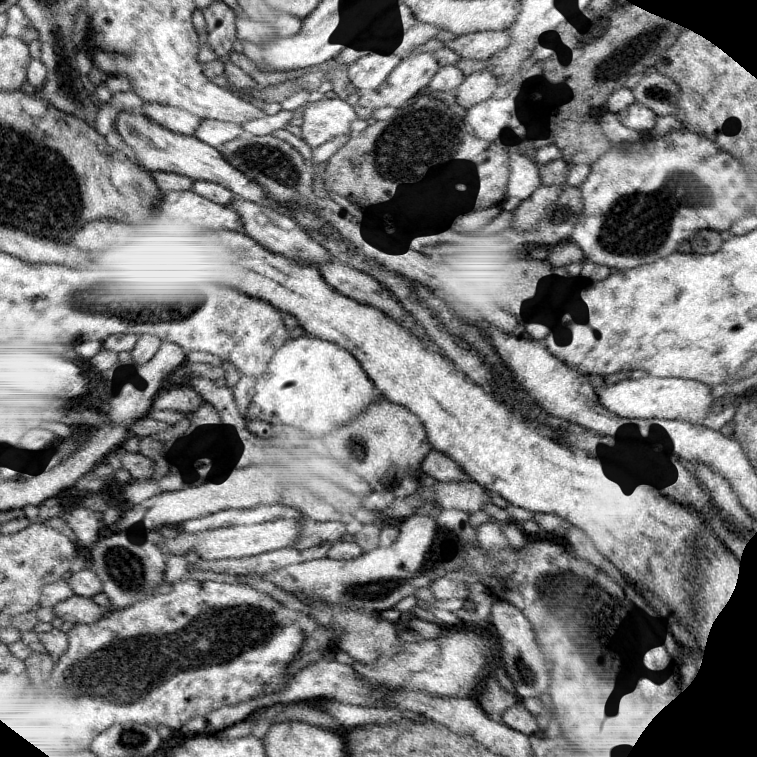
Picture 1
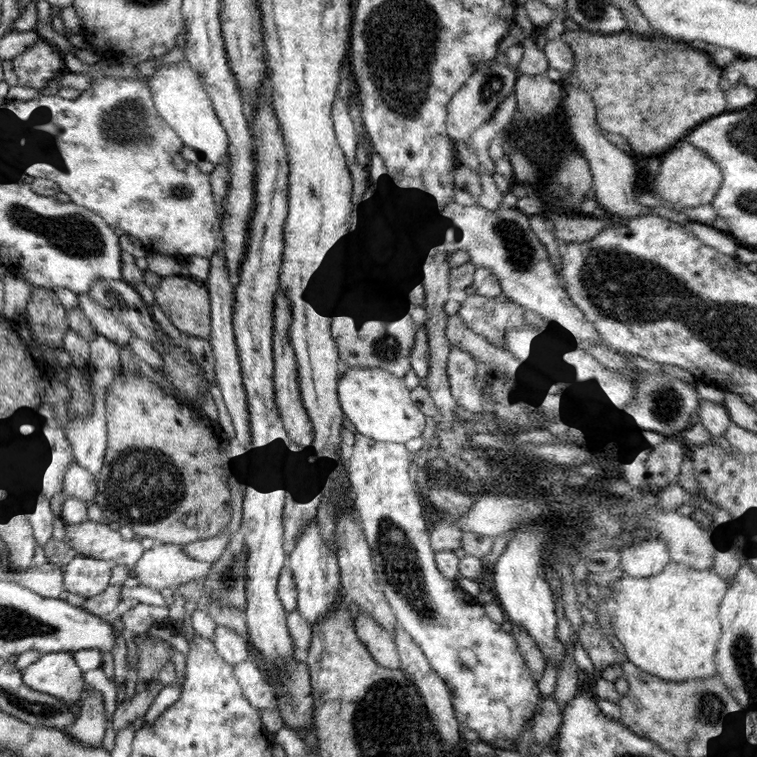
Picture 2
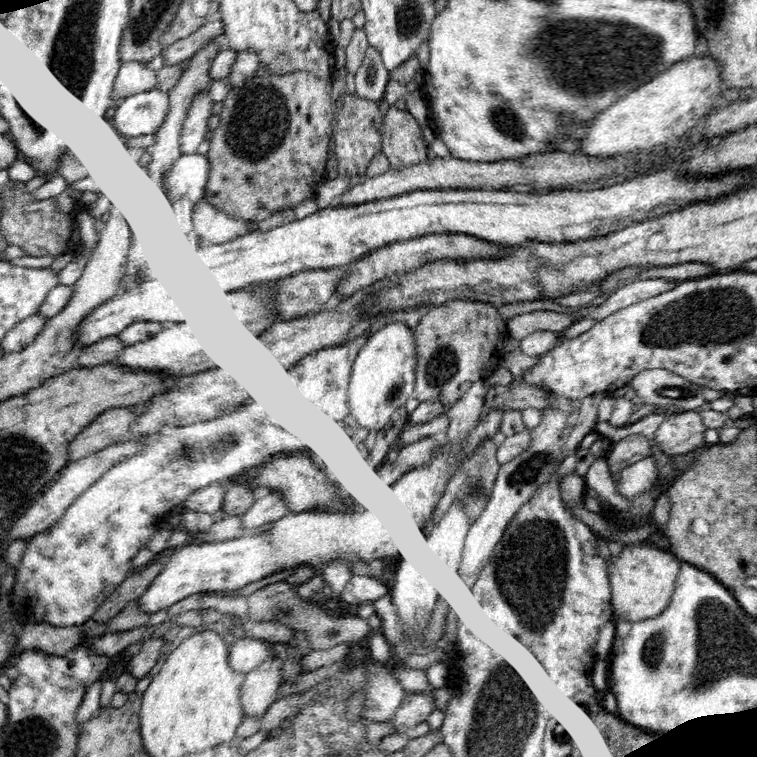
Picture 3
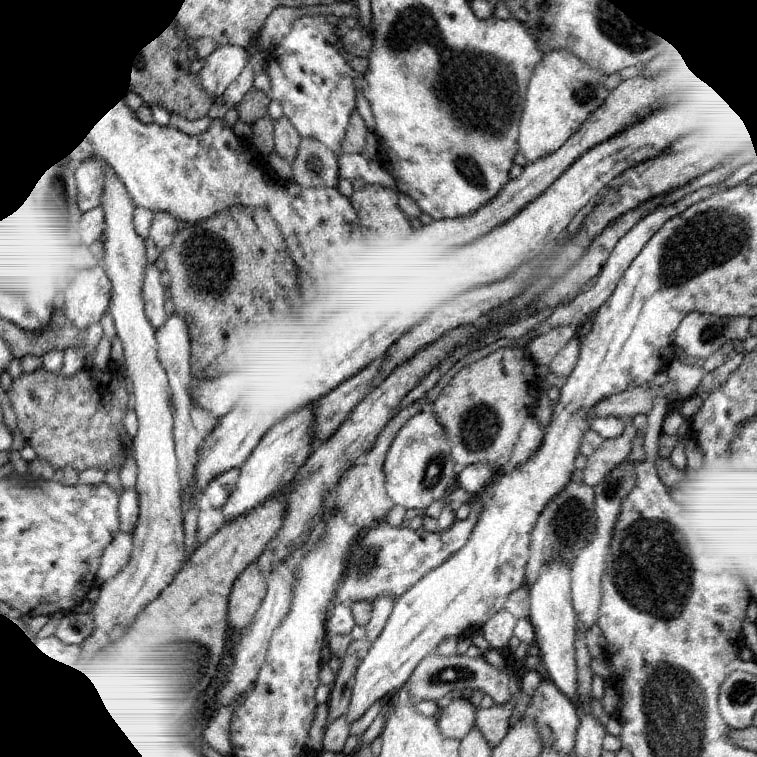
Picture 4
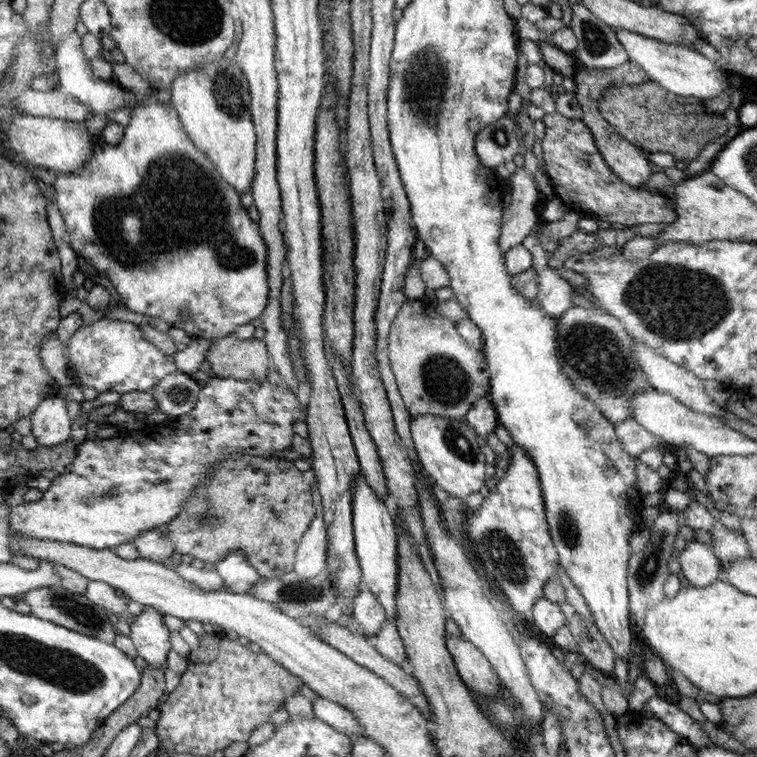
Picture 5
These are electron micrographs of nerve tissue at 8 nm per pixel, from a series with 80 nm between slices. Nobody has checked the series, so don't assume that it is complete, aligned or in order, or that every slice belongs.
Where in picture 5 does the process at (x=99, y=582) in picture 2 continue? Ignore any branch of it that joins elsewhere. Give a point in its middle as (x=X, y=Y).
(x=152, y=638)

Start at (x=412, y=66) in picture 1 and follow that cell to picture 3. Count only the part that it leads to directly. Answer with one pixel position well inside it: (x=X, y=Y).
(x=194, y=128)

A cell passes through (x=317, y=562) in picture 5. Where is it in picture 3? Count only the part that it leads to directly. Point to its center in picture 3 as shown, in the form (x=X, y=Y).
(x=216, y=228)

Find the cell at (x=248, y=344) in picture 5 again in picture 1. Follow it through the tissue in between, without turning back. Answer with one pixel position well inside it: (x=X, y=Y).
(x=518, y=287)

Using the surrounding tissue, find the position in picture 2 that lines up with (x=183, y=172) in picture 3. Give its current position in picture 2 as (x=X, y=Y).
(x=161, y=559)

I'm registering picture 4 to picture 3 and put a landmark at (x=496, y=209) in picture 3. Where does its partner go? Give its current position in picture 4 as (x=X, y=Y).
(x=485, y=255)

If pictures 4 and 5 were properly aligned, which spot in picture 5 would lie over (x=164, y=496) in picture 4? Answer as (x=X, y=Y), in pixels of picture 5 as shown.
(x=336, y=669)

